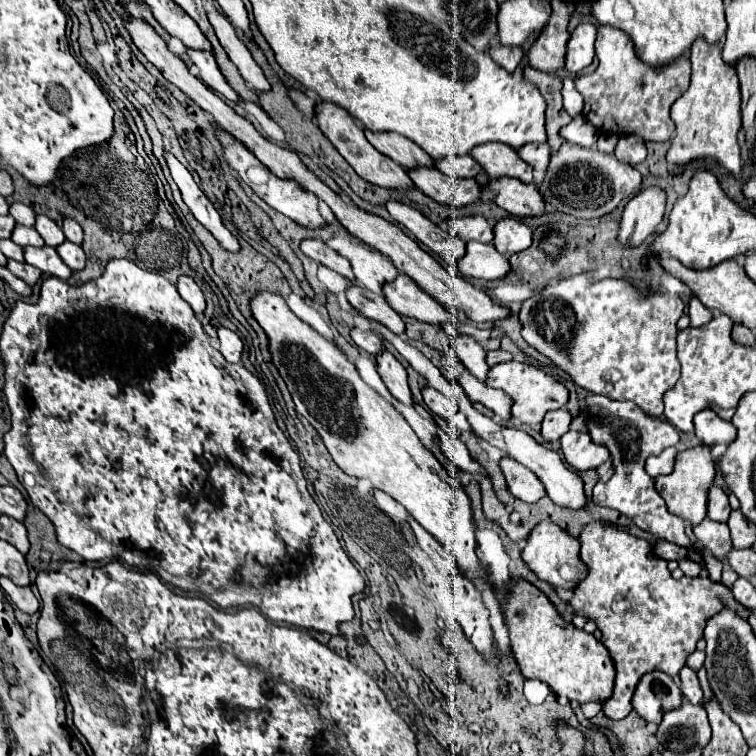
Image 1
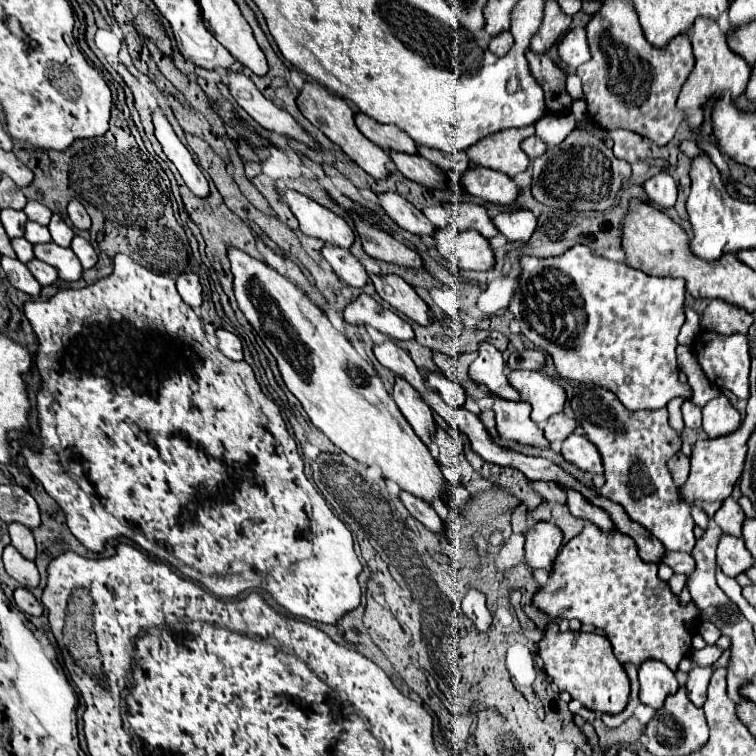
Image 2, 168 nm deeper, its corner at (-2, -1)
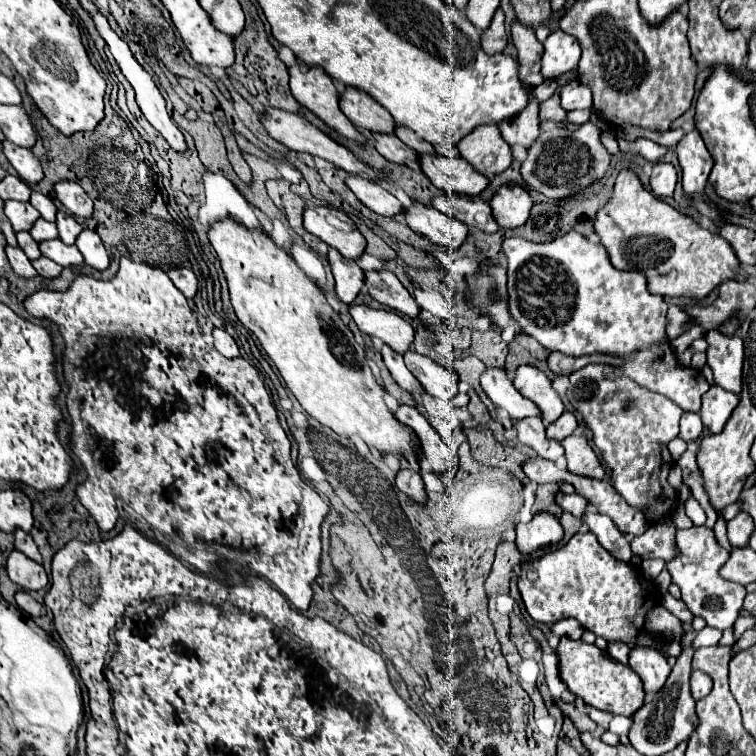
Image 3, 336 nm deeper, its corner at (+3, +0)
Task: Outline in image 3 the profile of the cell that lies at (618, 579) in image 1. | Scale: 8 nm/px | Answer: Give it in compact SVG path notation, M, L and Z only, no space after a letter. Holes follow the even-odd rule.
M578 532L564 546L536 560L520 562L518 590L528 614L536 622L554 624L572 616L596 636L602 636L608 642L626 642L630 648L644 628L648 610L660 600L656 586L646 580L640 570L610 556L592 532Z

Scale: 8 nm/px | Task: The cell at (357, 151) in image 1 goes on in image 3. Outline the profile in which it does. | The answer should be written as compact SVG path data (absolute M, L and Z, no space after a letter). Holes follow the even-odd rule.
M296 58L296 64L290 68L290 90L294 98L322 118L330 128L336 128L342 136L362 142L362 136L356 132L352 122L342 114L338 106L338 90L332 84L332 78L320 66L306 66Z

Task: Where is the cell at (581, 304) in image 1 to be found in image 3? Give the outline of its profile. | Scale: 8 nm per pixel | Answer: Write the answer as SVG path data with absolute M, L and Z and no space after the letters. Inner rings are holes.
M566 232L552 242L538 244L524 238L506 238L504 254L508 258L508 304L512 318L524 332L536 338L546 350L558 350L568 356L582 354L610 354L624 358L622 372L652 392L664 394L674 400L684 412L700 412L700 398L710 388L700 370L680 366L670 344L666 344L666 310L668 304L662 296L654 296L646 288L646 278L638 272L616 270L606 250L592 244L578 232Z

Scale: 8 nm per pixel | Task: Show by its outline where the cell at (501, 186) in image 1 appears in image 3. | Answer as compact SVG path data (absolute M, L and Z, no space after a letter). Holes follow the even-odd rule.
M418 154L418 164L428 180L446 194L478 196L488 186L488 178L480 176L460 156L448 158L444 154Z

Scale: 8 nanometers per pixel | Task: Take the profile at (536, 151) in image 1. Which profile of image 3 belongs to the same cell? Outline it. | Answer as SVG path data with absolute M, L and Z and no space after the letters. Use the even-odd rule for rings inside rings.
M530 100L530 104L518 116L514 116L514 120L506 120L506 122L498 124L500 132L502 132L502 138L510 146L522 144L522 146L530 148L530 144L538 138L538 134L540 134L538 108L540 108L540 102Z

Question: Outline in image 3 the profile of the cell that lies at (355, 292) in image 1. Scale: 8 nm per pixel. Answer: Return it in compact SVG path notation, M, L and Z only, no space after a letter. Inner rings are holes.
M352 306L350 314L364 334L380 338L398 354L404 354L414 340L412 326L394 312L374 310L370 306Z

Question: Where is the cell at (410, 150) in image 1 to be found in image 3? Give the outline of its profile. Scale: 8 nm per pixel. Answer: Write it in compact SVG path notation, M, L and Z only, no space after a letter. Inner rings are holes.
M346 86L346 90L340 94L340 110L354 126L360 126L362 130L386 134L394 132L396 124L390 112L362 90Z

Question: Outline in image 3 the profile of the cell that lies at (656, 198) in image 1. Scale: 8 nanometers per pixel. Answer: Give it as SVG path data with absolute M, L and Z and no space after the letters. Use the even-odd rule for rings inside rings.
M656 162L652 176L650 176L650 188L656 196L660 198L670 198L674 194L674 186L676 186L678 174L676 168L668 162Z

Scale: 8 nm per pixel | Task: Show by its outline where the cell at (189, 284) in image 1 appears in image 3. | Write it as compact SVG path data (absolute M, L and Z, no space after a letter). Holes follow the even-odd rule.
M176 268L176 270L170 270L168 272L170 280L174 282L174 286L180 288L180 292L186 296L186 298L194 298L196 294L196 276L190 268Z

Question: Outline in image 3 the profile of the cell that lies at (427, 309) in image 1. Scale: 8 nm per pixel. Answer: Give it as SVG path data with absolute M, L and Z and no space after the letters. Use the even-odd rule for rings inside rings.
M380 270L380 272L366 272L364 274L364 284L368 286L368 292L374 300L378 300L380 304L402 312L406 316L416 318L420 314L418 304L414 302L414 298L410 296L410 292L400 284L400 280L388 272L388 270Z

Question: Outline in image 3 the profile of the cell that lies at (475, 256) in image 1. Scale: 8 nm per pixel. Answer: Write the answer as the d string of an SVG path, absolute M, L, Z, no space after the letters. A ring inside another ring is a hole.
M414 202L410 208L402 210L402 216L414 232L448 250L458 250L468 236L466 224L448 218L440 210L432 206L424 206L420 202Z

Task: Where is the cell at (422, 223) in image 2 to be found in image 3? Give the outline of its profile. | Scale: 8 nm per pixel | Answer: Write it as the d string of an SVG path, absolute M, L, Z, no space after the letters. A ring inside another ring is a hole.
M348 176L344 182L356 194L356 198L362 204L366 204L370 210L374 210L376 214L396 216L402 212L402 204L390 192L386 192L380 184L360 176Z

